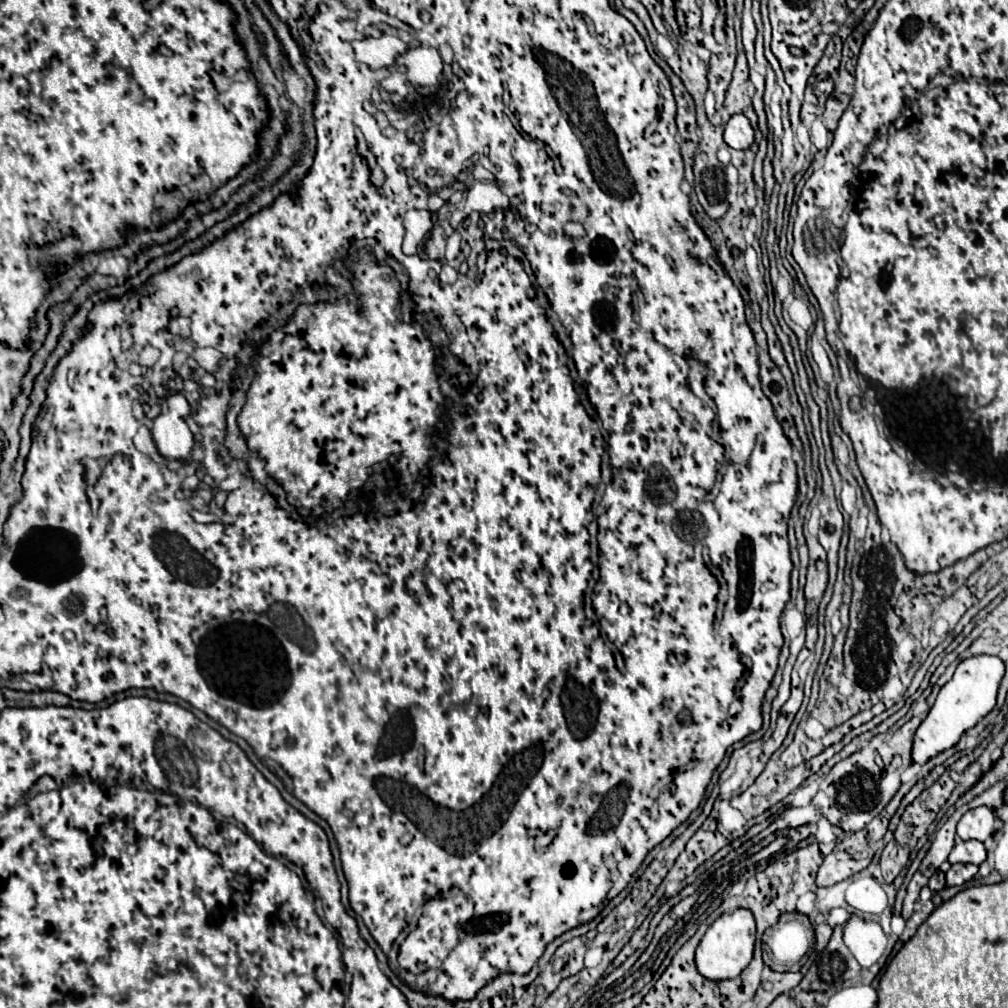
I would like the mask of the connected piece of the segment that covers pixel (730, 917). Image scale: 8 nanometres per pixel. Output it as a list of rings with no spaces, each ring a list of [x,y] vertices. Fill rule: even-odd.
[[[739,908],[735,912],[721,914],[705,932],[701,938],[697,950],[695,950],[695,966],[697,972],[713,982],[729,980],[739,976],[753,958],[753,946],[755,946],[755,920],[753,914],[745,908]]]

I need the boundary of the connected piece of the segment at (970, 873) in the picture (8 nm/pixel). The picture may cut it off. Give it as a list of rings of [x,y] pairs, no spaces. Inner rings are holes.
[[[953,864],[947,872],[947,886],[961,886],[977,874],[975,864]]]

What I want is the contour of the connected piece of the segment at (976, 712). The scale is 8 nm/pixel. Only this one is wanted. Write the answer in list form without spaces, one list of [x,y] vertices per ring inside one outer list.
[[[971,656],[967,660],[961,660],[953,678],[939,690],[933,708],[929,710],[927,718],[919,724],[913,736],[913,750],[911,750],[913,762],[925,764],[939,752],[955,746],[965,730],[973,728],[977,720],[987,716],[995,708],[995,698],[1003,674],[1005,666],[997,656]]]

